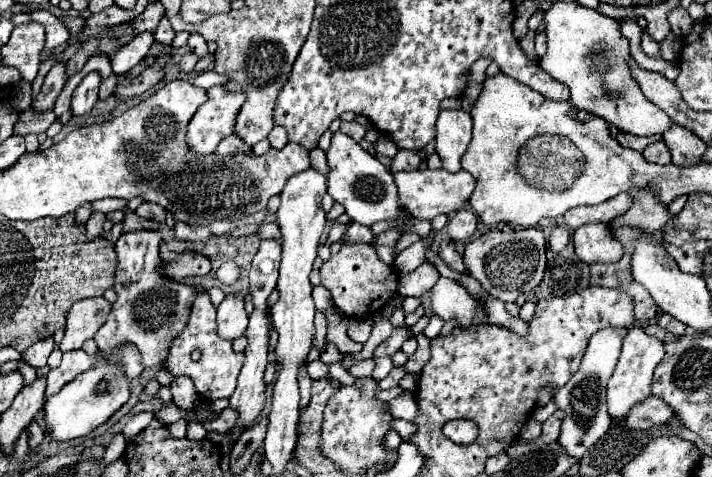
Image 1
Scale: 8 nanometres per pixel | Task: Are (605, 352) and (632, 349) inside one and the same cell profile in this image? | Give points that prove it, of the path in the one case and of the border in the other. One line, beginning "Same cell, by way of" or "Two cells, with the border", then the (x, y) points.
Two cells, with the border (615, 422), (609, 416), (606, 405), (606, 389), (609, 378), (615, 371), (622, 343), (628, 329)

